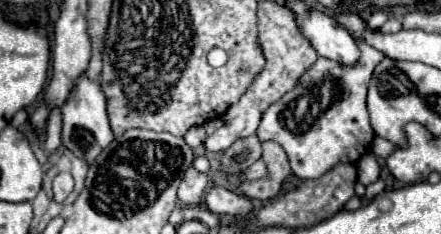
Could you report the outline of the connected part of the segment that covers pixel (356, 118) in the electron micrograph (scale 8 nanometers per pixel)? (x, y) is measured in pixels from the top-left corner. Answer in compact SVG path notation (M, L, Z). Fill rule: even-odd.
M361 39L355 43L361 51L355 65L341 65L319 57L301 75L301 81L261 115L261 125L257 127L259 141L275 139L285 149L291 171L299 179L317 179L325 175L339 161L347 161L353 151L355 161L359 161L375 137L367 113L367 85L375 65L385 55Z

